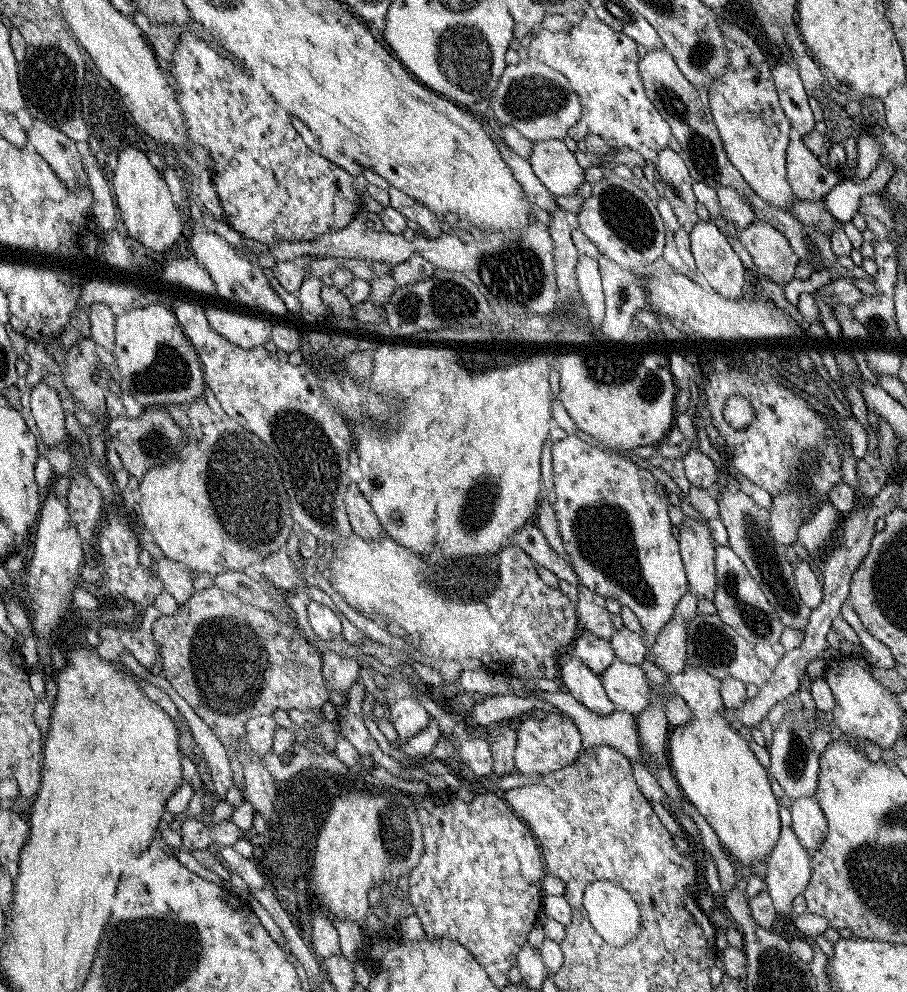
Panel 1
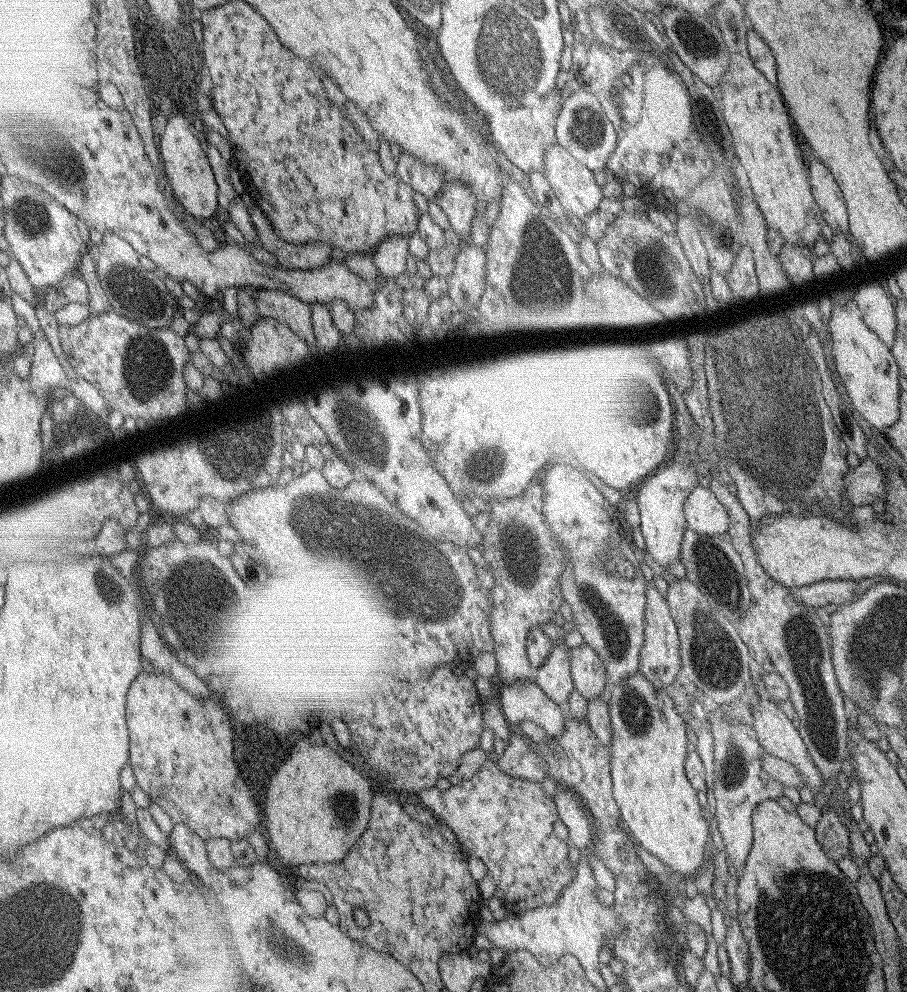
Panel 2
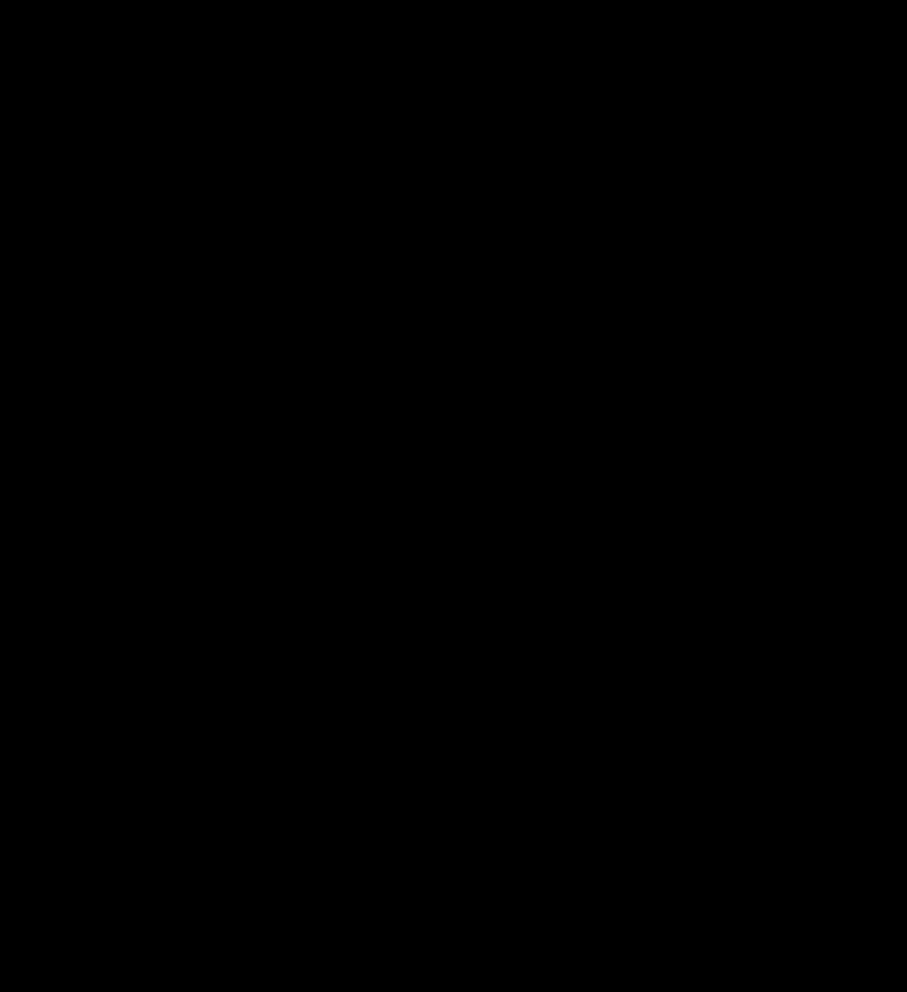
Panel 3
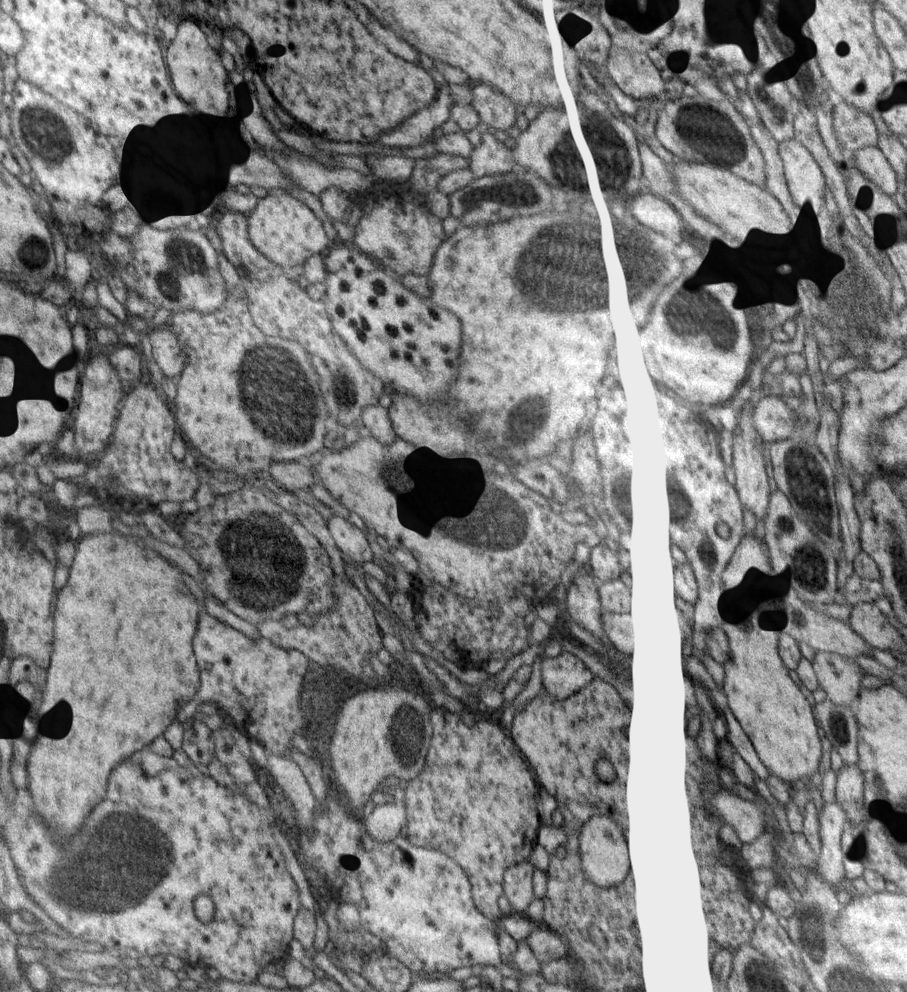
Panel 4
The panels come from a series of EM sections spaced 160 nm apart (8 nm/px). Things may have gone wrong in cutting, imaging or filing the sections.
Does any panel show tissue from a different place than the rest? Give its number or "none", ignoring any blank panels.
none

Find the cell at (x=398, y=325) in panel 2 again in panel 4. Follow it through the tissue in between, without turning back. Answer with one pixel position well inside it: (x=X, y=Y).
(x=399, y=234)

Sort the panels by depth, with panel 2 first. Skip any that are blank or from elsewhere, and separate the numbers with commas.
2, 4, 1

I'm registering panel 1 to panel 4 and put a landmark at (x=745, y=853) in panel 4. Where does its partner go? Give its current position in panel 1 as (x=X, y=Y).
(x=699, y=913)

